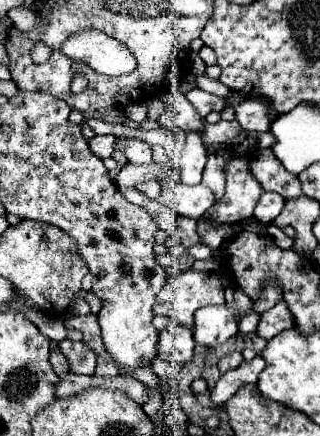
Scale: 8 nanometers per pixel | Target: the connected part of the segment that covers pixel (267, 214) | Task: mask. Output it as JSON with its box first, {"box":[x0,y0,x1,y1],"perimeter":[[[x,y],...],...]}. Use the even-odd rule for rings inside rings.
{"box":[253,192,285,224],"perimeter":[[[265,192],[265,194],[261,196],[261,200],[259,200],[259,204],[255,206],[253,216],[255,216],[259,222],[269,224],[269,222],[283,210],[283,206],[285,206],[285,198],[283,198],[283,196],[279,196],[279,194],[275,194],[275,192]]]}

